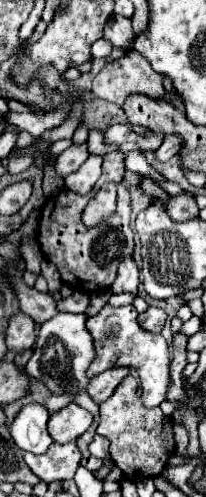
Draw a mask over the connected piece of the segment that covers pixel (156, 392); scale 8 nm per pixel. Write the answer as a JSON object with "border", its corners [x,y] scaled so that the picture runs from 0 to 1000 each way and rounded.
{"border":[[[510,614],[461,638],[432,638],[422,658],[461,682],[461,702],[471,702],[471,718],[432,738],[432,759],[461,759],[510,742],[626,730],[675,751],[675,771],[694,783],[694,815],[762,819],[811,803],[811,787],[830,779],[820,698],[782,674],[694,666],[665,650],[665,634],[675,630],[655,626],[646,614],[597,614],[597,618]]]}

